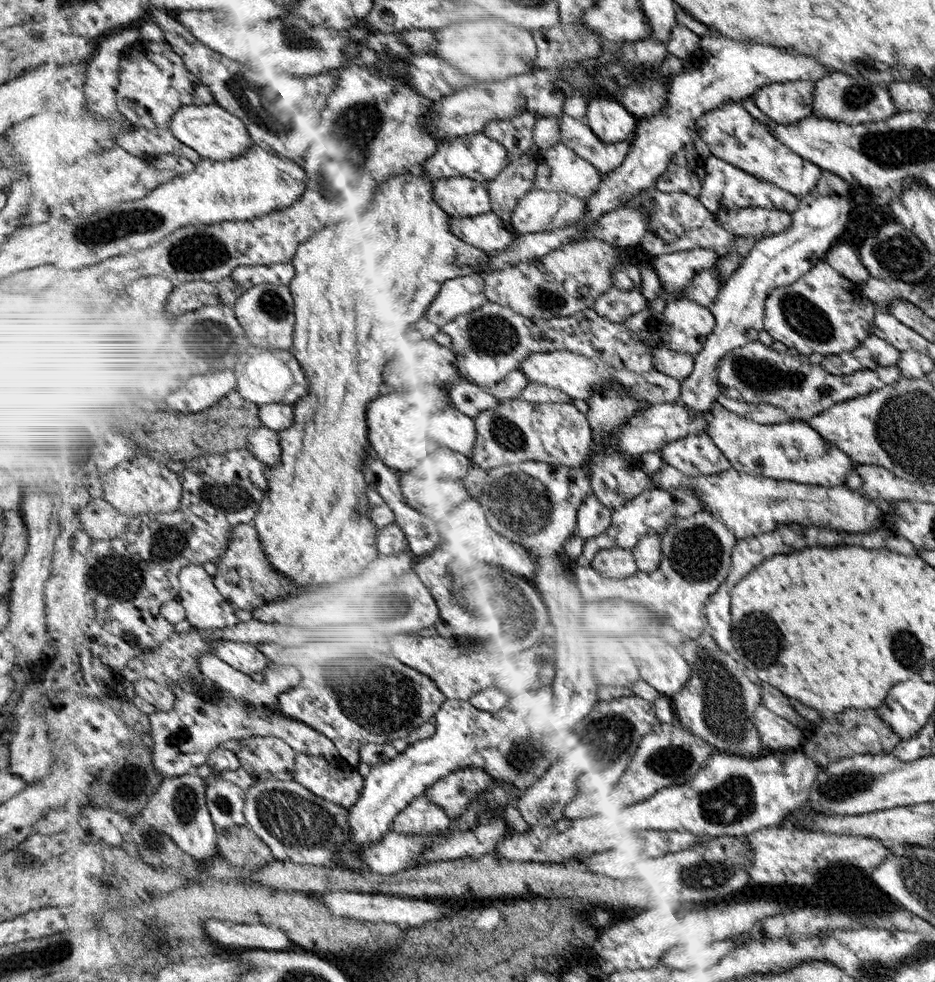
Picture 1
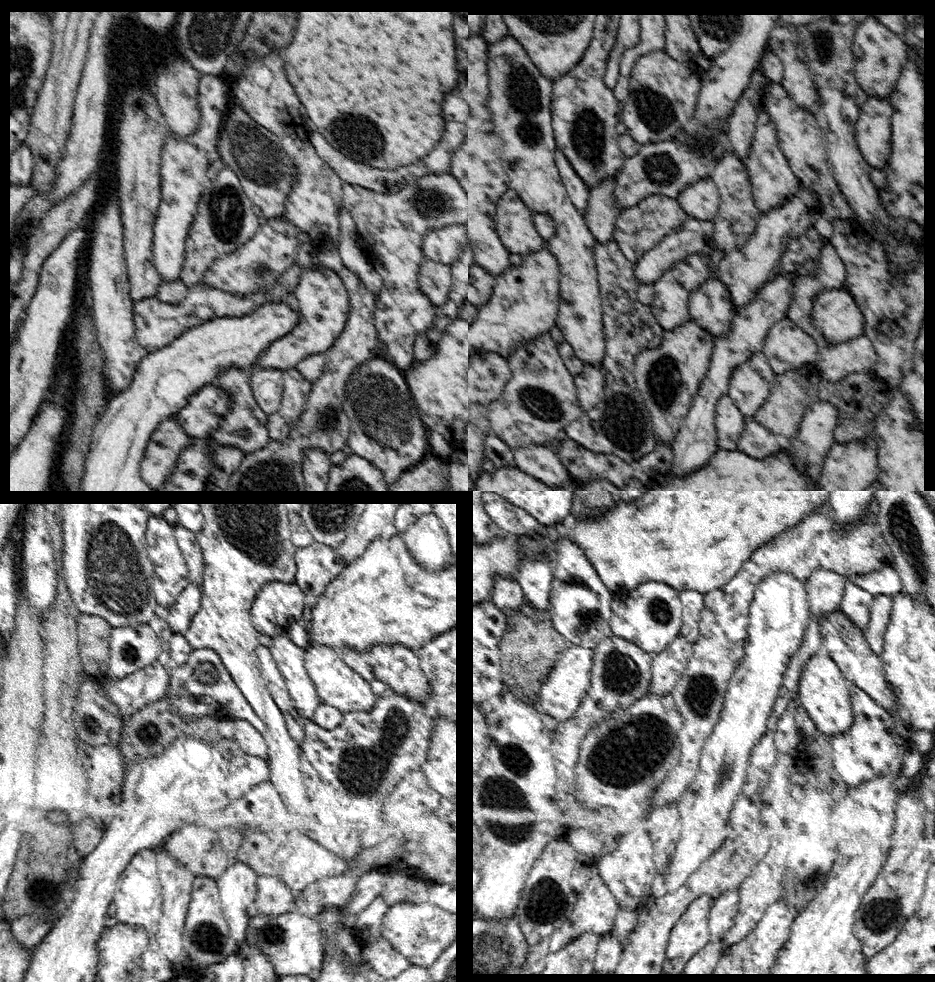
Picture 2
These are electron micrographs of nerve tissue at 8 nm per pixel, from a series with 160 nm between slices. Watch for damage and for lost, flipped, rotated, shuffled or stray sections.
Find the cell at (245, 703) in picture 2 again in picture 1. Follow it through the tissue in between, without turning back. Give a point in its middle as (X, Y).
(182, 739)

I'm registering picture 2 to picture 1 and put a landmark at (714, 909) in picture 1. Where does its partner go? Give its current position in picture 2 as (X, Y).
(82, 171)

